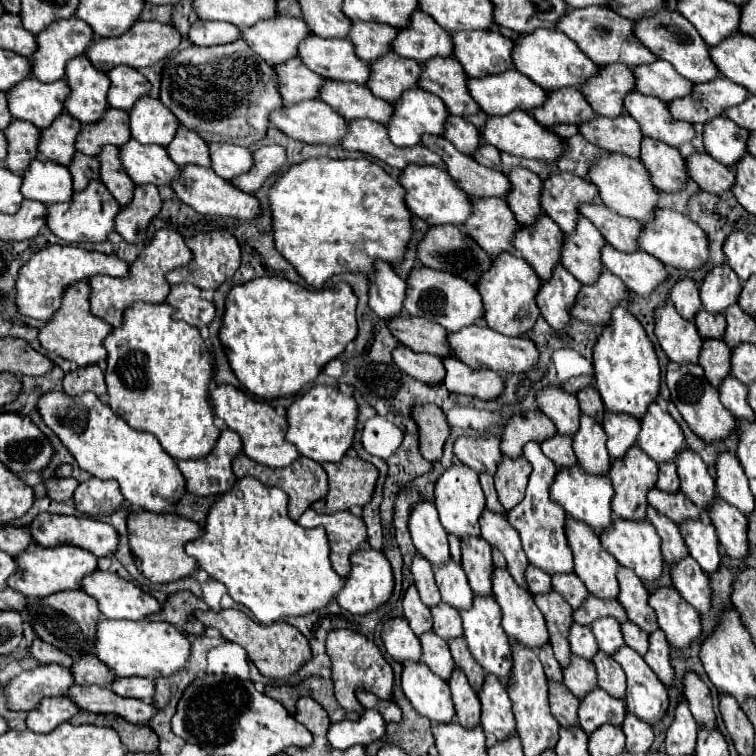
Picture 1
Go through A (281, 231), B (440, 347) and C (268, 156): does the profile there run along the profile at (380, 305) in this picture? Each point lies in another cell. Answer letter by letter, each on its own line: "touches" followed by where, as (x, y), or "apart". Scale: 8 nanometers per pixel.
A: touches (377, 263)
B: touches (395, 317)
C: apart

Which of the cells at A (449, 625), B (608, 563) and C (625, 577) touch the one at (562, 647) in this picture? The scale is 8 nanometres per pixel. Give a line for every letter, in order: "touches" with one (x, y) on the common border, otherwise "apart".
A: apart
B: apart
C: apart

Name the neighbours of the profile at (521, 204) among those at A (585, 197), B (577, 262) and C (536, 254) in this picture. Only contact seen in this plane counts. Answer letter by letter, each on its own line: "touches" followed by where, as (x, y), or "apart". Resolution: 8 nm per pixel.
A: touches (542, 197)
B: apart
C: touches (533, 224)

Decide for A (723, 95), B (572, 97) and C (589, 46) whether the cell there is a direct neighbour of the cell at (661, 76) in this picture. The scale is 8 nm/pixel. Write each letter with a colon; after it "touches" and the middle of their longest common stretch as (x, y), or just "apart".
A: touches (683, 96)
B: apart
C: touches (645, 64)

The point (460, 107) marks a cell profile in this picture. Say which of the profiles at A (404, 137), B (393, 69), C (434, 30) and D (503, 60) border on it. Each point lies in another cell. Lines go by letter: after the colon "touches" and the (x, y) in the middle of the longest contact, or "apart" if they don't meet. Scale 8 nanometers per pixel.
A: touches (438, 96)
B: touches (421, 76)
C: touches (436, 57)
D: touches (462, 66)

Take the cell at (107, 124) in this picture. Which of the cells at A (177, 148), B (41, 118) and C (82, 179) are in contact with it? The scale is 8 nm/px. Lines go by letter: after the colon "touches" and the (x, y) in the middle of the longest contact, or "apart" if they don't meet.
A: apart
B: apart
C: touches (86, 154)

